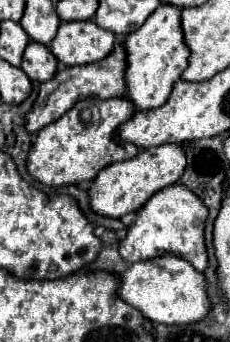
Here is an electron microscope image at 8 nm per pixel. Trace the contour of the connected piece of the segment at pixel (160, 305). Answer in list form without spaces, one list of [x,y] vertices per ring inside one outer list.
[[[158,257],[154,261],[134,263],[126,273],[120,275],[118,295],[126,299],[126,303],[136,305],[150,321],[164,325],[188,325],[194,321],[202,321],[212,303],[206,295],[206,277],[196,271],[182,257]]]

